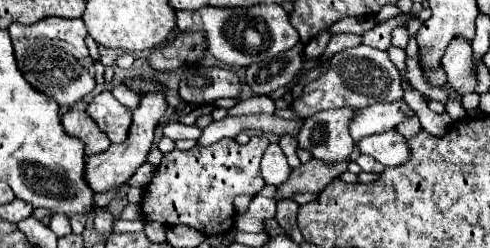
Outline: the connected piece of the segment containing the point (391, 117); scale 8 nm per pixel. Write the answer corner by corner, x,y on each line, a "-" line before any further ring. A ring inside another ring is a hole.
394,101
394,103
376,103
376,105
368,105
364,109
354,109
354,115
350,119
350,135
354,139
354,149
349,159
356,161
360,156
356,143
360,141
360,137
368,137
372,133
382,133
388,129
396,129
396,125
400,121
404,121
406,117
414,115
412,109
408,109
408,105
404,101

